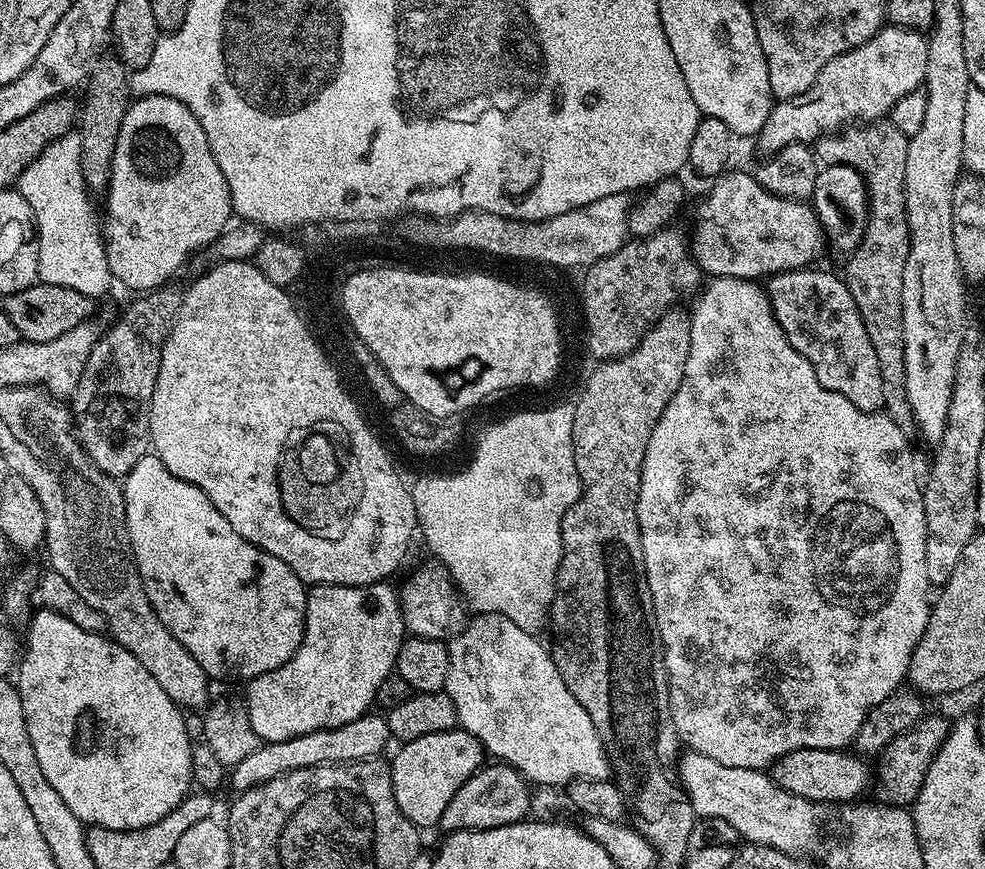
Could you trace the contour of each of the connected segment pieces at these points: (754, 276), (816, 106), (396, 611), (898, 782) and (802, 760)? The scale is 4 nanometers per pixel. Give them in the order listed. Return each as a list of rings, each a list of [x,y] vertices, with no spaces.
[[[732,171],[711,181],[708,200],[701,202],[692,228],[690,251],[701,273],[756,282],[778,272],[809,267],[826,245],[825,230],[811,203],[770,194],[751,171]]]
[[[885,26],[878,34],[874,34],[874,38],[870,38],[870,42],[826,62],[826,66],[822,66],[822,74],[814,78],[814,86],[810,86],[810,90],[789,100],[773,103],[762,130],[754,137],[754,143],[762,151],[768,152],[764,154],[774,154],[791,144],[811,145],[821,136],[839,132],[856,121],[883,121],[899,100],[906,98],[906,94],[917,91],[923,85],[927,65],[928,42],[917,29]]]
[[[388,582],[369,584],[367,586],[318,584],[307,589],[308,601],[306,602],[306,614],[304,615],[304,637],[298,646],[298,650],[282,666],[278,666],[261,676],[254,676],[246,684],[246,688],[248,688],[246,703],[248,705],[248,713],[250,714],[250,726],[254,726],[254,734],[258,734],[261,742],[273,744],[274,742],[289,740],[290,738],[298,738],[302,734],[317,732],[323,728],[346,726],[346,722],[354,722],[359,716],[365,715],[371,709],[368,707],[375,702],[376,695],[380,692],[380,687],[387,682],[388,675],[390,677],[393,675],[396,659],[406,639],[406,629],[404,619],[402,618],[402,610],[400,609],[400,597],[397,589],[395,587],[392,589],[390,585],[391,583]]]
[[[925,715],[924,719],[914,725],[910,730],[898,734],[898,738],[891,740],[879,753],[880,769],[875,769],[874,776],[880,779],[880,796],[888,806],[911,806],[915,804],[918,794],[924,785],[928,774],[928,767],[938,754],[948,736],[949,721],[940,716]]]
[[[799,748],[790,754],[781,756],[771,765],[772,781],[782,790],[794,794],[798,798],[811,800],[817,806],[823,804],[844,804],[855,796],[863,794],[870,780],[869,761],[848,750],[835,748]]]

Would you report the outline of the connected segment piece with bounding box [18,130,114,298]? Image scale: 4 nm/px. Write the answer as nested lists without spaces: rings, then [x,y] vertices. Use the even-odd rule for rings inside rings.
[[[73,130],[46,145],[42,154],[38,154],[38,158],[34,158],[34,162],[30,162],[20,175],[18,191],[26,202],[30,202],[32,218],[36,222],[39,279],[45,284],[69,287],[91,298],[106,295],[114,285],[114,277],[106,258],[102,228],[92,210],[93,197],[84,181],[81,133]]]

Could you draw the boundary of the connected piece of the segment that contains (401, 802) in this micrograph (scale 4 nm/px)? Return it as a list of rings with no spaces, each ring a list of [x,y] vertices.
[[[453,730],[451,732],[439,732],[438,734],[426,734],[426,738],[414,738],[413,740],[399,745],[400,753],[393,760],[390,760],[392,770],[392,785],[394,786],[394,798],[396,804],[402,810],[406,818],[421,830],[427,828],[435,829],[442,818],[442,810],[446,810],[450,798],[462,790],[462,786],[479,772],[486,764],[486,753],[484,747],[478,742],[478,738],[471,736],[469,732],[463,730]]]

